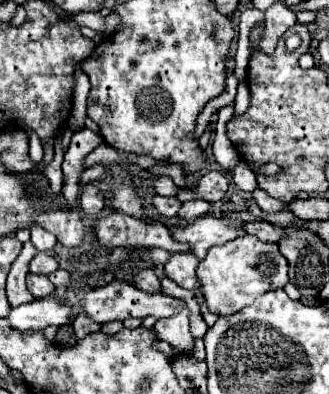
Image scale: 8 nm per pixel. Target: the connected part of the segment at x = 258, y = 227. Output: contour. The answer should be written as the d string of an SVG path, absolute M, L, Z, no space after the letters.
M265 220L247 222L247 224L243 224L243 230L245 230L247 234L257 236L257 238L263 240L263 242L277 242L277 240L281 240L281 236L283 236L283 228L273 226L273 224L269 224L269 222L265 222Z

